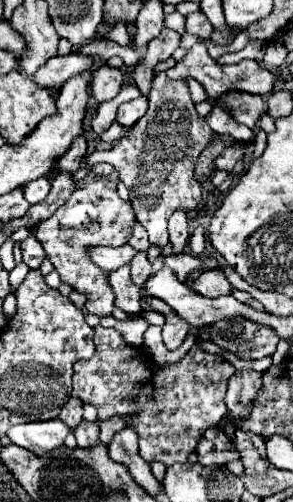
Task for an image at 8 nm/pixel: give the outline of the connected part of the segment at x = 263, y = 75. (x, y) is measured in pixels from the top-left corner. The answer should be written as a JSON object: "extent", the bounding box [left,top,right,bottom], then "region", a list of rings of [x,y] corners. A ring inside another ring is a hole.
{"extent":[166,43,276,101],"region":[[[196,43],[194,47],[190,47],[186,51],[186,55],[172,69],[166,71],[166,75],[170,79],[196,79],[196,81],[200,81],[204,85],[204,89],[208,91],[210,101],[214,101],[218,95],[232,91],[232,89],[240,89],[240,91],[254,93],[254,95],[268,95],[274,87],[274,81],[276,81],[270,71],[262,69],[256,61],[250,61],[250,59],[244,59],[236,65],[220,65],[220,63],[212,61],[204,43]]]}

